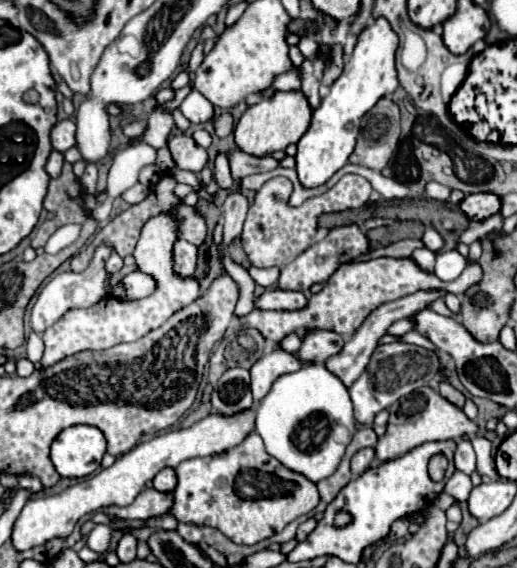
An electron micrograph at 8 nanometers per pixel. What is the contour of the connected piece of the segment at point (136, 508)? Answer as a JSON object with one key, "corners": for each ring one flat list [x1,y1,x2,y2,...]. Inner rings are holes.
{"corners":[[145,488,143,492,139,492,133,504,125,508,109,506,109,508,103,508,101,512,107,516,121,518,121,520,137,520,137,518,147,520,147,518,155,518,155,516,169,512,171,502,173,502,171,492,159,492,155,488]]}

